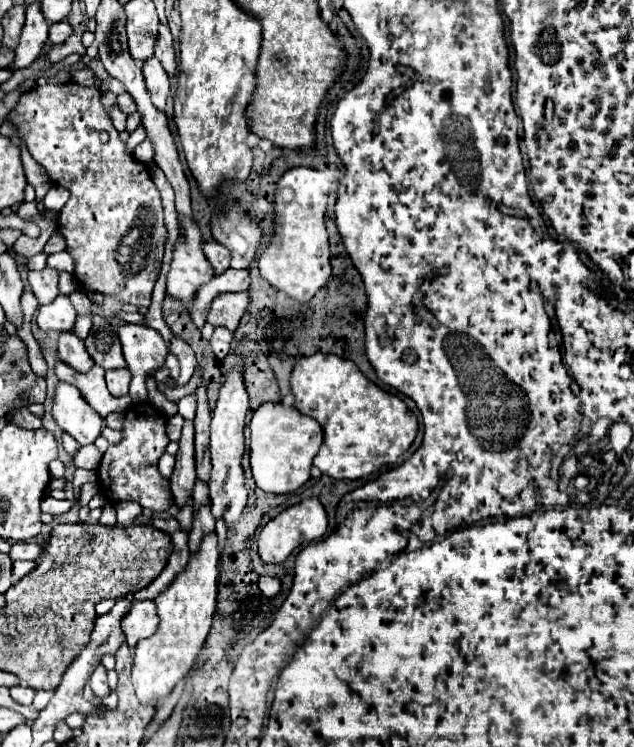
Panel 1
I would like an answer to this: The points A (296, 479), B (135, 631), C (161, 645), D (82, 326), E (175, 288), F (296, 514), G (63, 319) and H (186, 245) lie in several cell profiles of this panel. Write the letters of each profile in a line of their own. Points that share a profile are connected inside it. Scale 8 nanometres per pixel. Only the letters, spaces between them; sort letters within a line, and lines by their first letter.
A
B
C
D
E H
F
G

